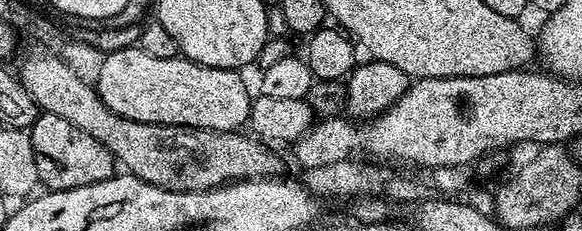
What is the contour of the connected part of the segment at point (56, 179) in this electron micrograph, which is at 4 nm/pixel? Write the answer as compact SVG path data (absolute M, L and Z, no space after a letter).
M38 112L33 128L28 130L31 143L35 147L35 167L39 171L39 182L46 190L74 189L87 187L91 183L103 183L115 173L115 159L99 139L91 139L87 131L79 131L75 123L67 123L67 119L59 119L59 115Z

